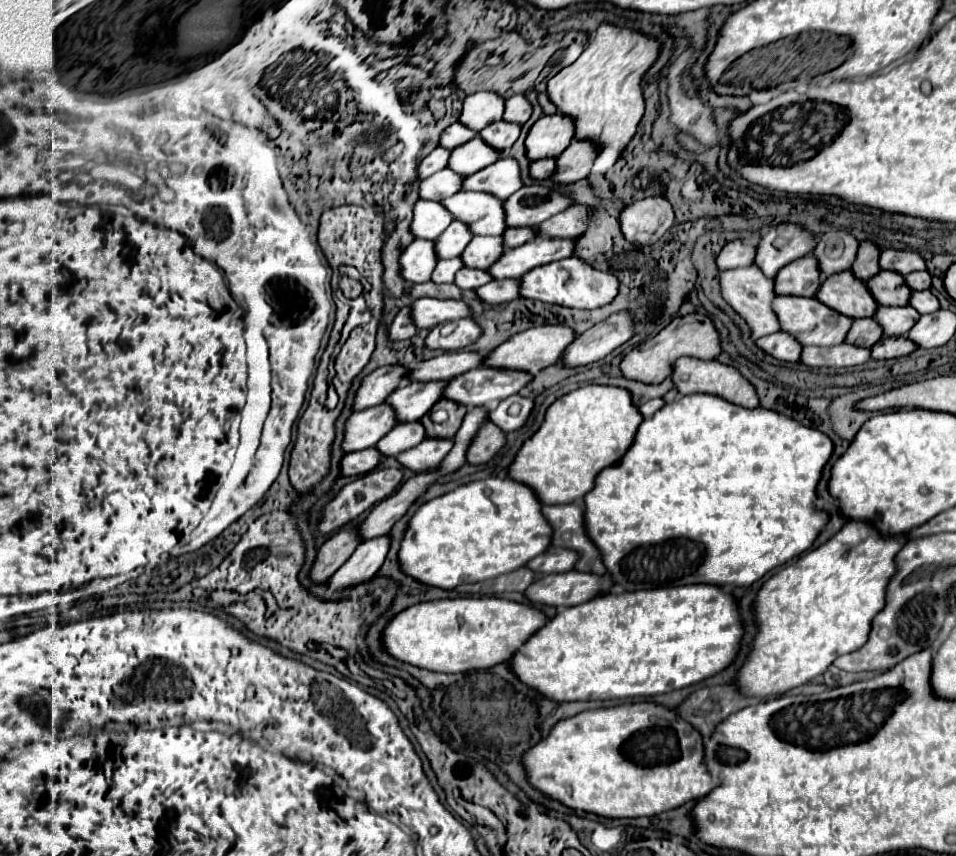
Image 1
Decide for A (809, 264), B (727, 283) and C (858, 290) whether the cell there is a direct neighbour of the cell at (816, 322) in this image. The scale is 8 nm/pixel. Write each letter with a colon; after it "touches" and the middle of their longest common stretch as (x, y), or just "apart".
A: touches (794, 295)
B: touches (774, 313)
C: touches (831, 310)

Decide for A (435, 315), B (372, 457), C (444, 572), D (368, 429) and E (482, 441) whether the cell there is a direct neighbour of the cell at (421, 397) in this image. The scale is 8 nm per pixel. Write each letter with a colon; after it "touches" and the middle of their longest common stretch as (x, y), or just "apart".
A: apart
B: apart
C: apart
D: touches (392, 410)
E: apart

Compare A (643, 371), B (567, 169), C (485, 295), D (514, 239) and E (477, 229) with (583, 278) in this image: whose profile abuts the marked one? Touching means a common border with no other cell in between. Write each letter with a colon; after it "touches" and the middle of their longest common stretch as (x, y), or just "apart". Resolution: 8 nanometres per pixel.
A: apart
B: apart
C: touches (517, 287)
D: apart
E: apart

